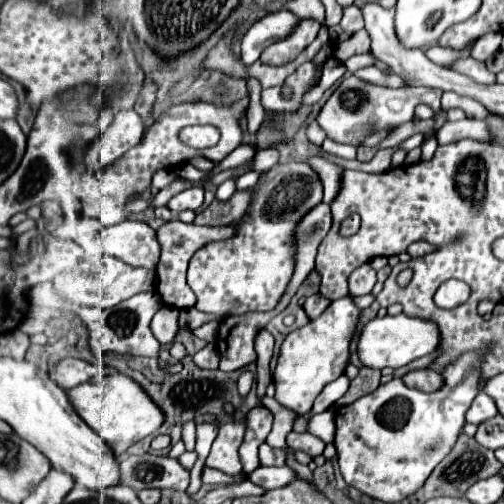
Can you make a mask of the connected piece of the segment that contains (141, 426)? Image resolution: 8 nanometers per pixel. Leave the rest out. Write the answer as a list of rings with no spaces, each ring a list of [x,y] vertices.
[[[101,373],[83,385],[71,387],[67,395],[71,399],[75,413],[91,429],[99,429],[99,435],[107,437],[107,443],[113,449],[115,457],[125,453],[131,443],[143,439],[145,435],[151,435],[163,423],[163,413],[159,413],[159,407],[151,405],[147,393],[143,393],[143,389],[135,381],[123,377],[121,373],[111,373],[111,375]]]

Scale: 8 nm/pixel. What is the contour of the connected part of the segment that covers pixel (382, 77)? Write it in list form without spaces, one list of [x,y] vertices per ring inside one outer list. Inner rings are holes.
[[[377,67],[359,69],[355,75],[361,77],[361,79],[365,79],[365,81],[369,81],[369,83],[379,83],[379,85],[387,85],[387,87],[395,87],[395,81],[403,81],[403,79],[397,77],[395,73],[387,75],[387,73],[383,73],[381,69],[377,69]]]

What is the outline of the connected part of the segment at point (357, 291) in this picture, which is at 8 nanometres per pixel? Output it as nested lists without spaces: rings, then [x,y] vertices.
[[[365,263],[361,267],[357,267],[351,275],[349,275],[349,295],[351,297],[361,297],[361,295],[369,295],[371,289],[375,287],[377,277],[375,277],[375,269]]]

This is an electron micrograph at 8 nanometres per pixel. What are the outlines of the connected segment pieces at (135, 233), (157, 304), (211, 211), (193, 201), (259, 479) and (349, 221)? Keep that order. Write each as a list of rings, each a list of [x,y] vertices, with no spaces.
[[[123,221],[113,227],[105,227],[99,235],[103,251],[113,255],[133,267],[155,269],[159,261],[159,241],[157,233],[139,221]]]
[[[147,291],[147,293],[139,293],[139,295],[123,301],[111,309],[79,307],[77,315],[87,325],[89,347],[99,359],[103,359],[109,353],[133,355],[133,357],[157,357],[159,355],[159,341],[155,341],[155,337],[149,329],[149,323],[151,323],[151,317],[161,309],[161,305],[163,303],[159,301],[159,293]]]
[[[251,189],[247,191],[237,191],[231,199],[223,201],[213,201],[203,213],[195,217],[195,225],[207,225],[207,227],[227,227],[235,225],[239,217],[245,213],[247,205],[251,201]]]
[[[191,187],[191,189],[185,189],[181,193],[177,193],[175,197],[169,199],[167,207],[173,211],[173,213],[179,213],[183,209],[197,209],[203,205],[203,189],[199,187]]]
[[[287,465],[283,467],[257,467],[247,475],[247,479],[263,489],[277,489],[281,485],[287,485],[295,479],[295,471]]]
[[[352,214],[347,219],[345,219],[340,228],[340,234],[344,237],[351,236],[355,234],[361,225],[361,219],[358,214]]]

